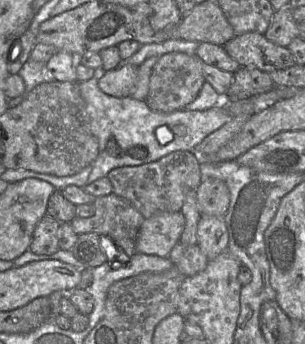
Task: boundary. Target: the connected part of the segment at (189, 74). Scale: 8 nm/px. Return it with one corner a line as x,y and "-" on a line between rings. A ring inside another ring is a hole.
171,52
161,55
151,73
149,92
145,99
147,105
153,111
164,113
185,108
197,97
206,81
202,70
202,62
195,54

